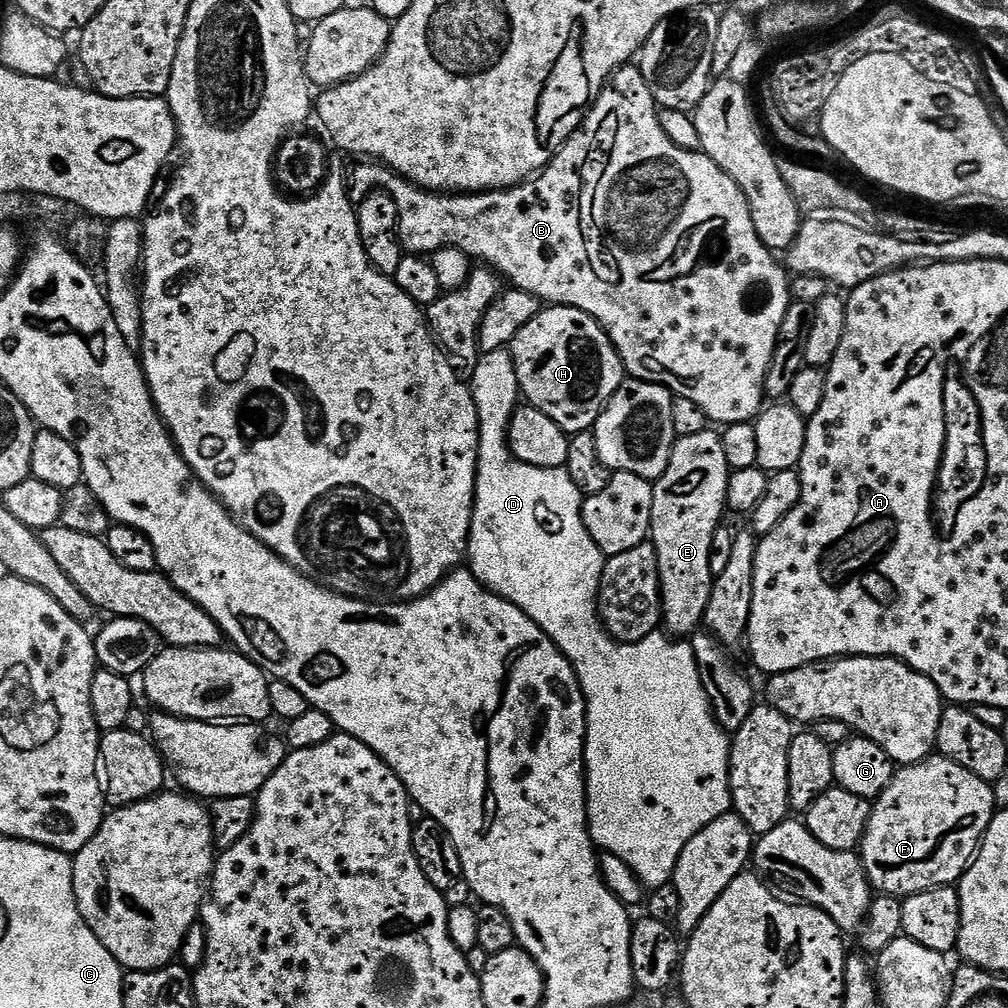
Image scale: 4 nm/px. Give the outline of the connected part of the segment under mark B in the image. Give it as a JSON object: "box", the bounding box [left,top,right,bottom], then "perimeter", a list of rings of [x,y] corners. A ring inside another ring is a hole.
{"box":[350,66,790,426],"perimeter":[[[625,66],[619,68],[617,72],[612,74],[607,84],[600,89],[598,95],[593,99],[590,107],[587,109],[584,123],[576,129],[576,133],[570,137],[565,144],[557,150],[556,157],[546,165],[543,172],[527,179],[523,184],[517,184],[515,188],[498,188],[495,192],[474,192],[471,194],[445,194],[442,192],[429,192],[427,188],[419,188],[416,184],[411,184],[409,180],[402,176],[397,176],[391,168],[385,168],[379,162],[364,162],[361,168],[356,168],[352,172],[352,180],[350,176],[350,195],[353,201],[359,202],[367,198],[372,192],[385,192],[390,194],[390,198],[394,198],[394,206],[398,206],[398,234],[400,235],[400,244],[404,247],[405,253],[408,254],[431,254],[442,250],[443,248],[457,248],[462,250],[474,262],[487,266],[496,273],[497,276],[503,278],[511,287],[521,288],[526,294],[534,294],[545,305],[563,306],[565,308],[577,308],[586,314],[590,314],[590,318],[594,318],[602,326],[602,330],[606,330],[606,334],[610,338],[610,342],[614,342],[614,346],[618,350],[618,354],[624,363],[624,371],[631,379],[645,380],[651,384],[661,384],[663,388],[672,391],[673,396],[681,396],[682,398],[692,399],[696,405],[702,409],[702,414],[706,414],[709,421],[716,426],[727,426],[730,424],[747,424],[755,421],[760,415],[766,404],[764,394],[764,383],[766,382],[766,374],[772,365],[774,358],[774,350],[778,342],[778,330],[782,326],[782,318],[786,318],[786,310],[790,303],[790,276],[787,271],[775,260],[773,249],[767,248],[762,242],[762,238],[758,238],[758,230],[754,230],[754,218],[750,218],[750,206],[746,202],[746,198],[742,194],[742,190],[723,170],[717,166],[707,156],[704,151],[697,150],[691,152],[682,146],[674,146],[674,142],[670,142],[670,138],[666,138],[666,130],[662,130],[660,125],[660,113],[656,99],[650,94],[650,86],[646,86],[646,82],[642,78],[639,67]]]}

